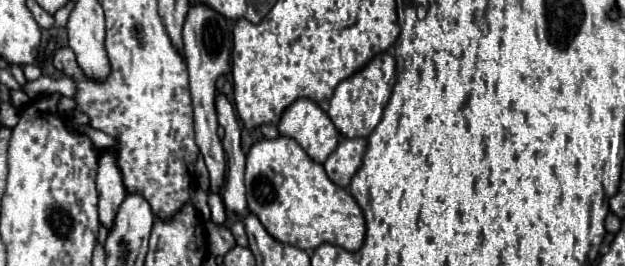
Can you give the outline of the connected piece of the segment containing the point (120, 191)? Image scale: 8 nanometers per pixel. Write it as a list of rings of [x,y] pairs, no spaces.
[[[110,153],[100,155],[96,187],[100,195],[100,203],[98,203],[100,221],[104,223],[104,227],[108,227],[112,225],[112,217],[116,217],[116,209],[120,207],[120,201],[124,201],[124,193],[126,193],[124,179],[116,163],[116,155]]]

